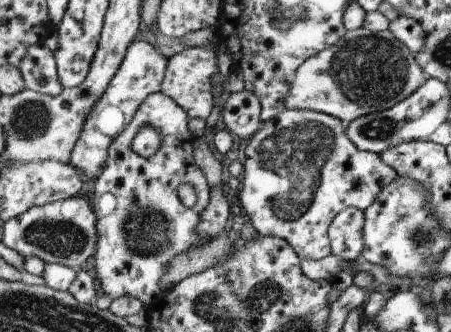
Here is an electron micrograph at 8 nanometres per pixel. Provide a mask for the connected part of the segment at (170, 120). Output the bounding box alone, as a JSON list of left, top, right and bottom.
[93,91,211,307]

